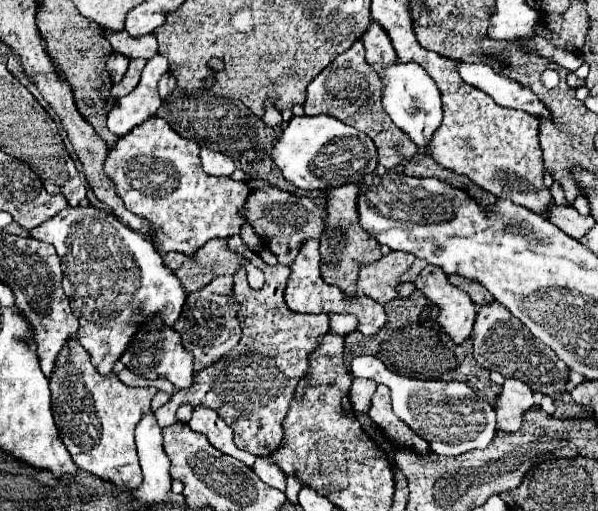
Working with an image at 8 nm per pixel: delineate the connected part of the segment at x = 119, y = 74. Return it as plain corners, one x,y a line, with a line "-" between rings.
112,53
106,65
108,65
108,71
110,71
112,81
118,83
118,81
122,81
122,77
124,77
124,73
128,69
128,57
124,57
120,53

